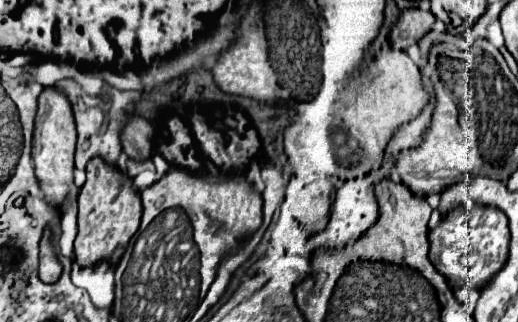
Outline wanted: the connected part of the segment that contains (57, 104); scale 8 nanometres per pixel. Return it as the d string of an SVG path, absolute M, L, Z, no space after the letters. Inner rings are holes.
M44 87L38 97L32 157L36 165L36 177L44 189L44 197L48 197L52 205L62 207L66 195L74 189L74 177L72 177L74 149L76 149L76 123L70 99L58 87Z

